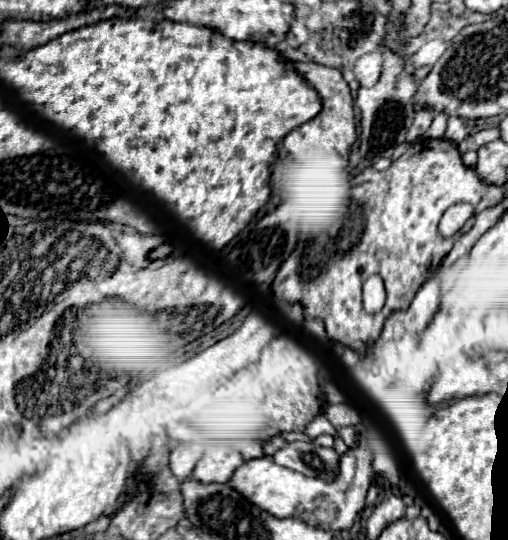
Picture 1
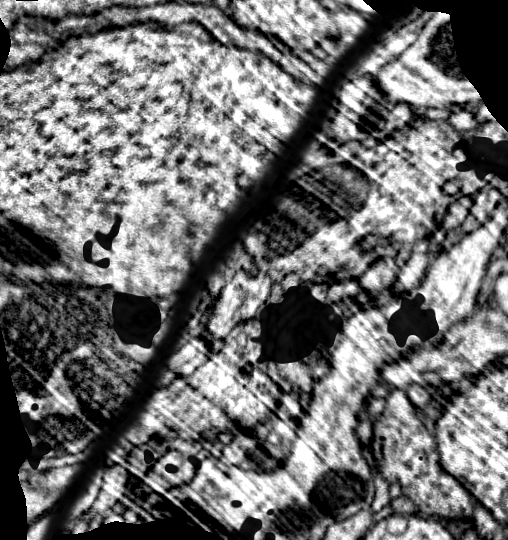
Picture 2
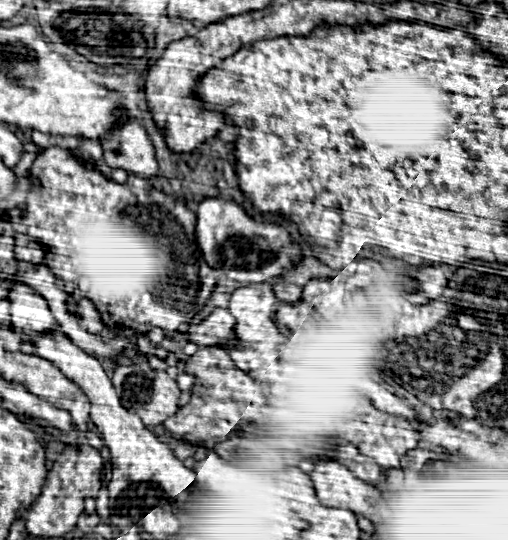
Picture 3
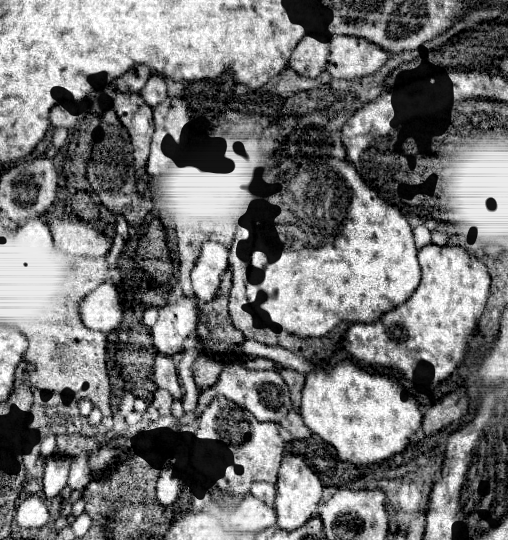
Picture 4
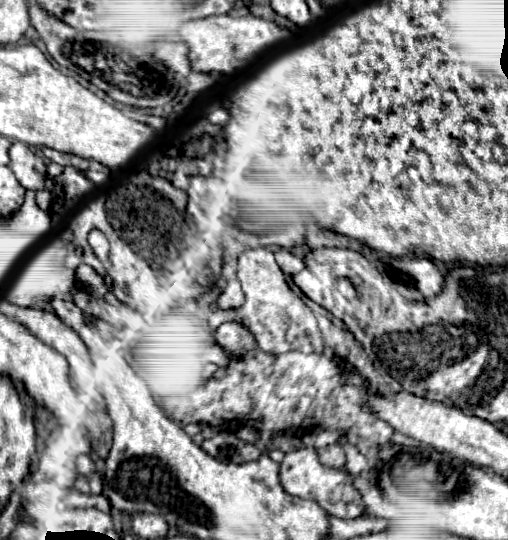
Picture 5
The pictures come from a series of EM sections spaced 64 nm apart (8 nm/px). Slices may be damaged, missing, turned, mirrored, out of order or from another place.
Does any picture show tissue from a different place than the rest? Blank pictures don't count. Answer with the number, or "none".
4

